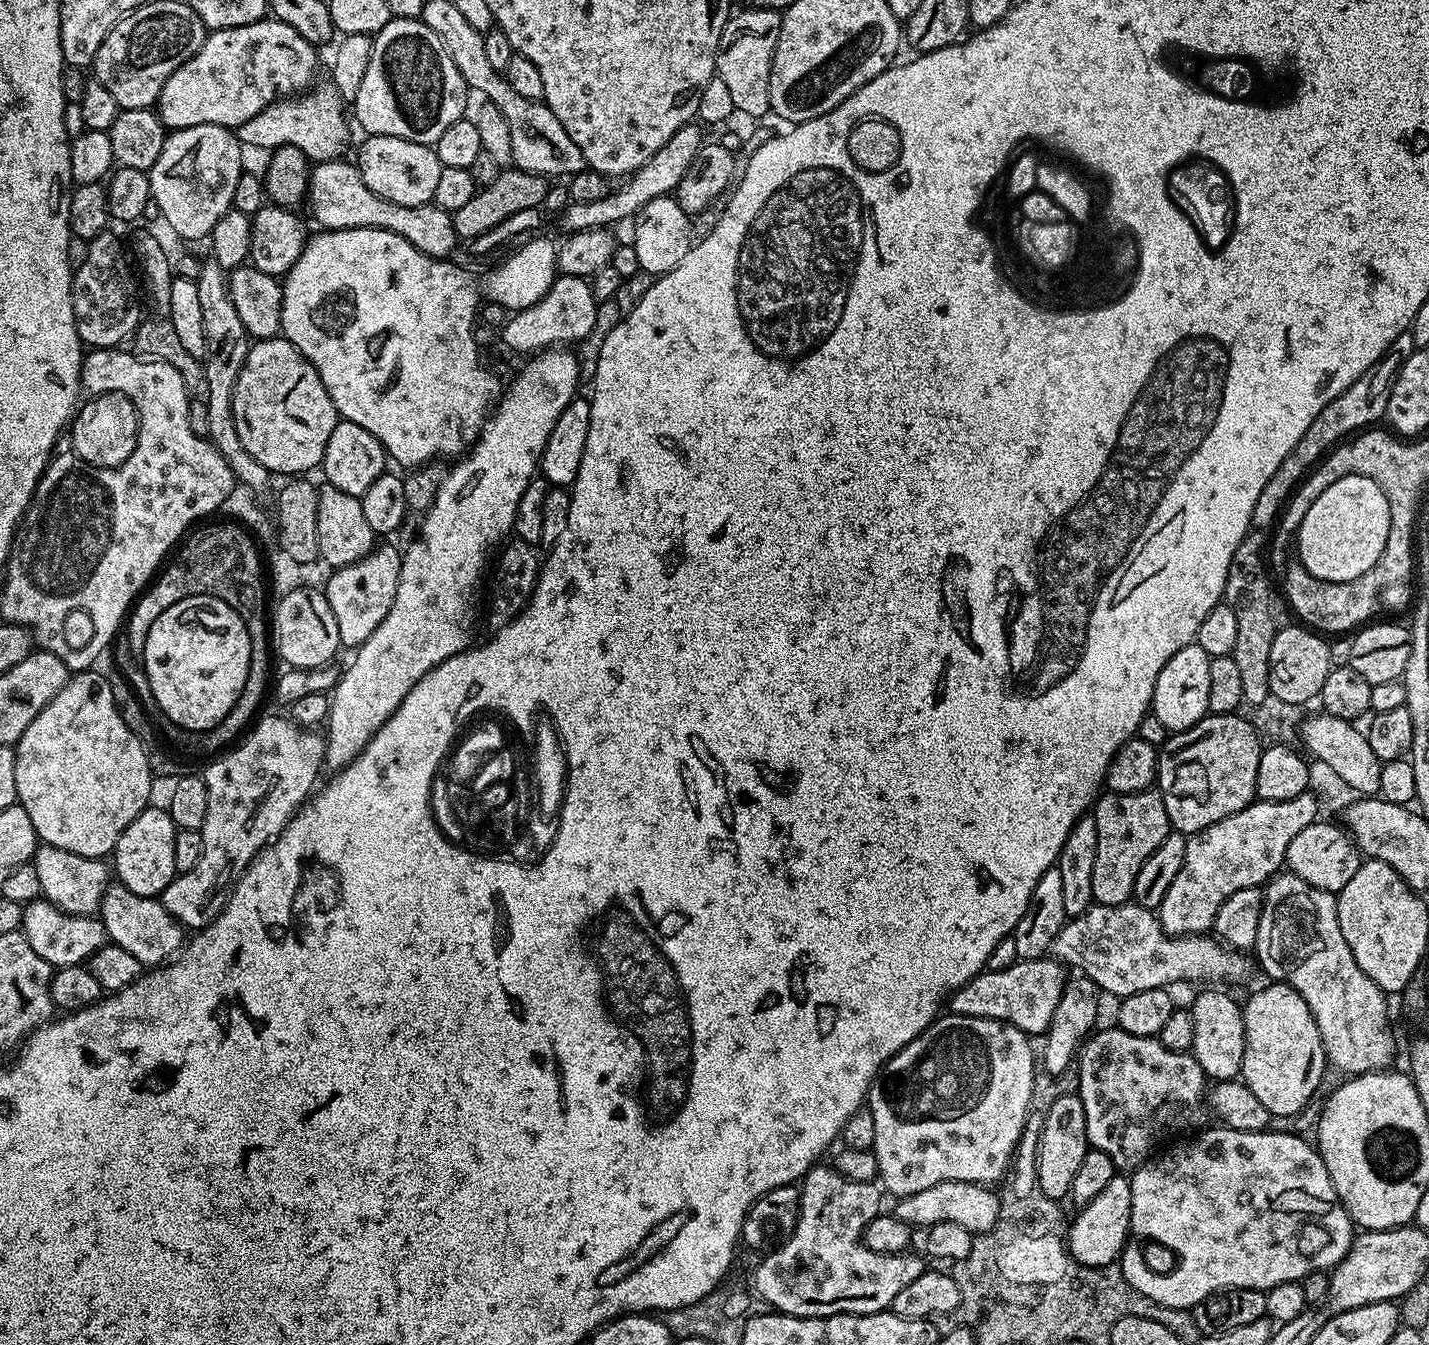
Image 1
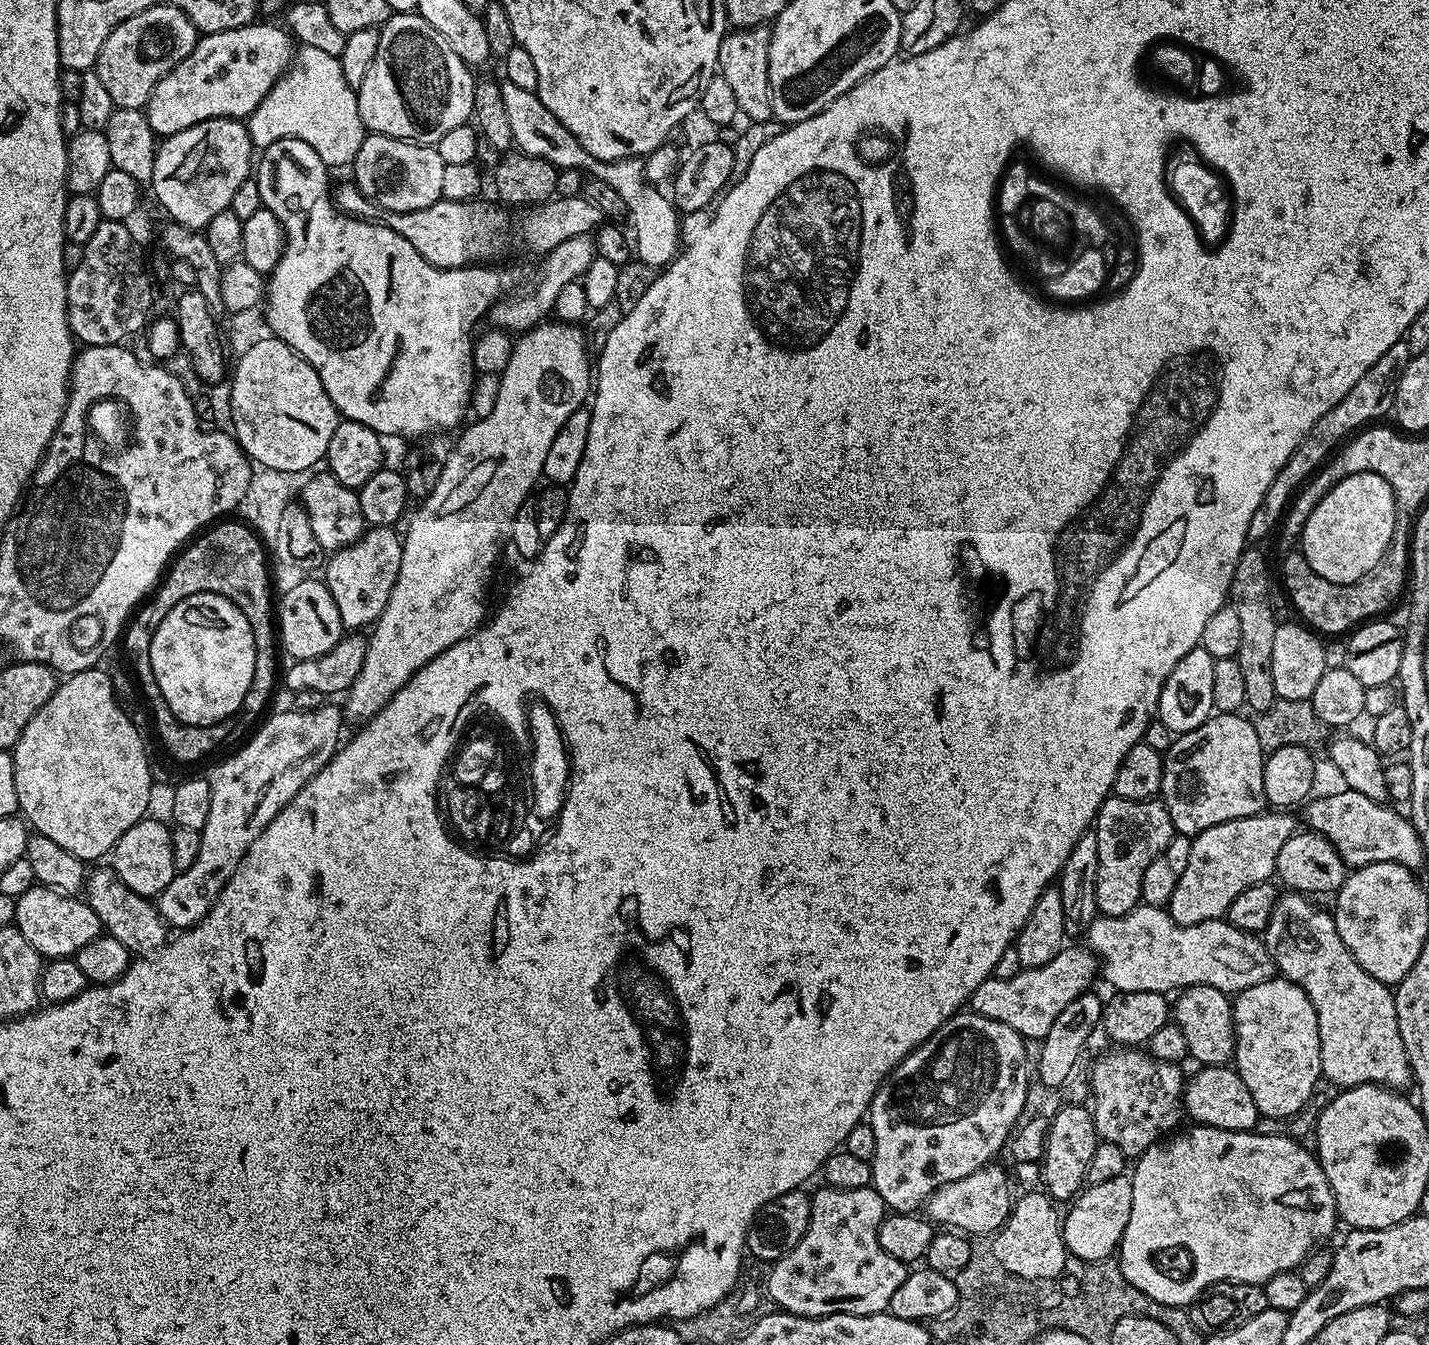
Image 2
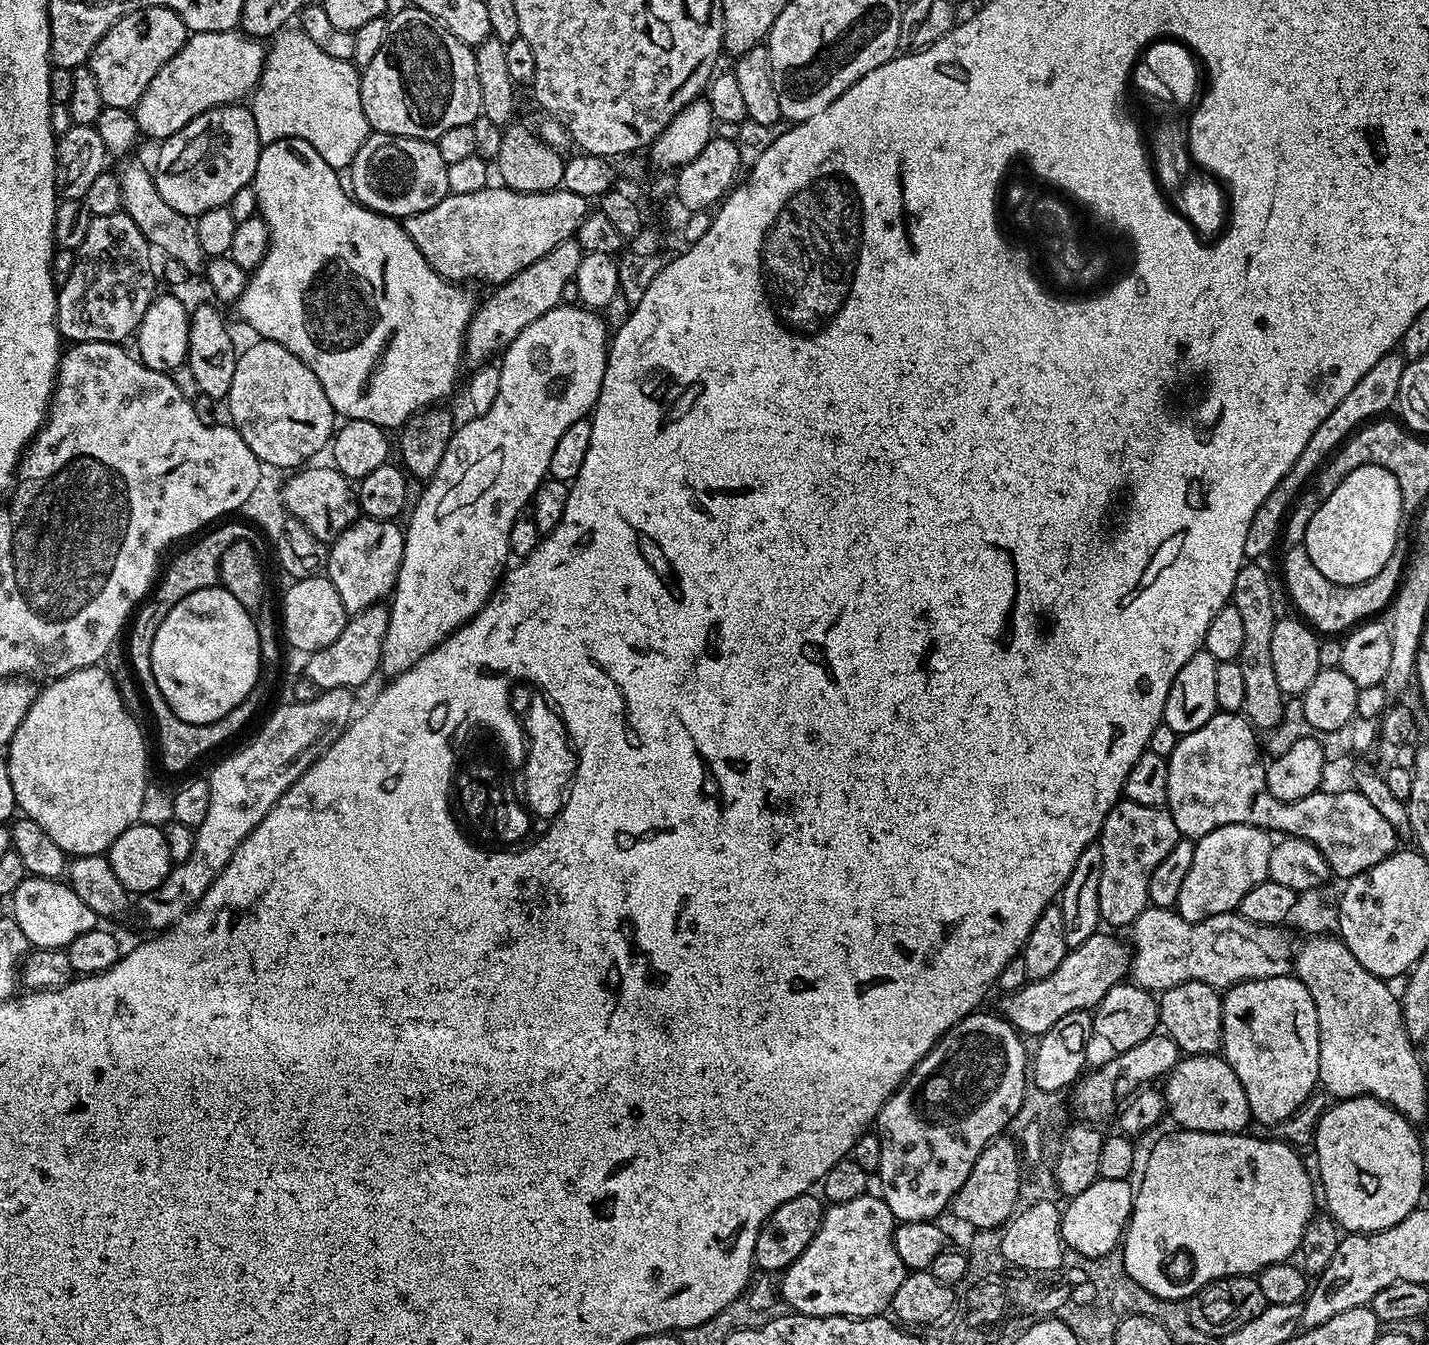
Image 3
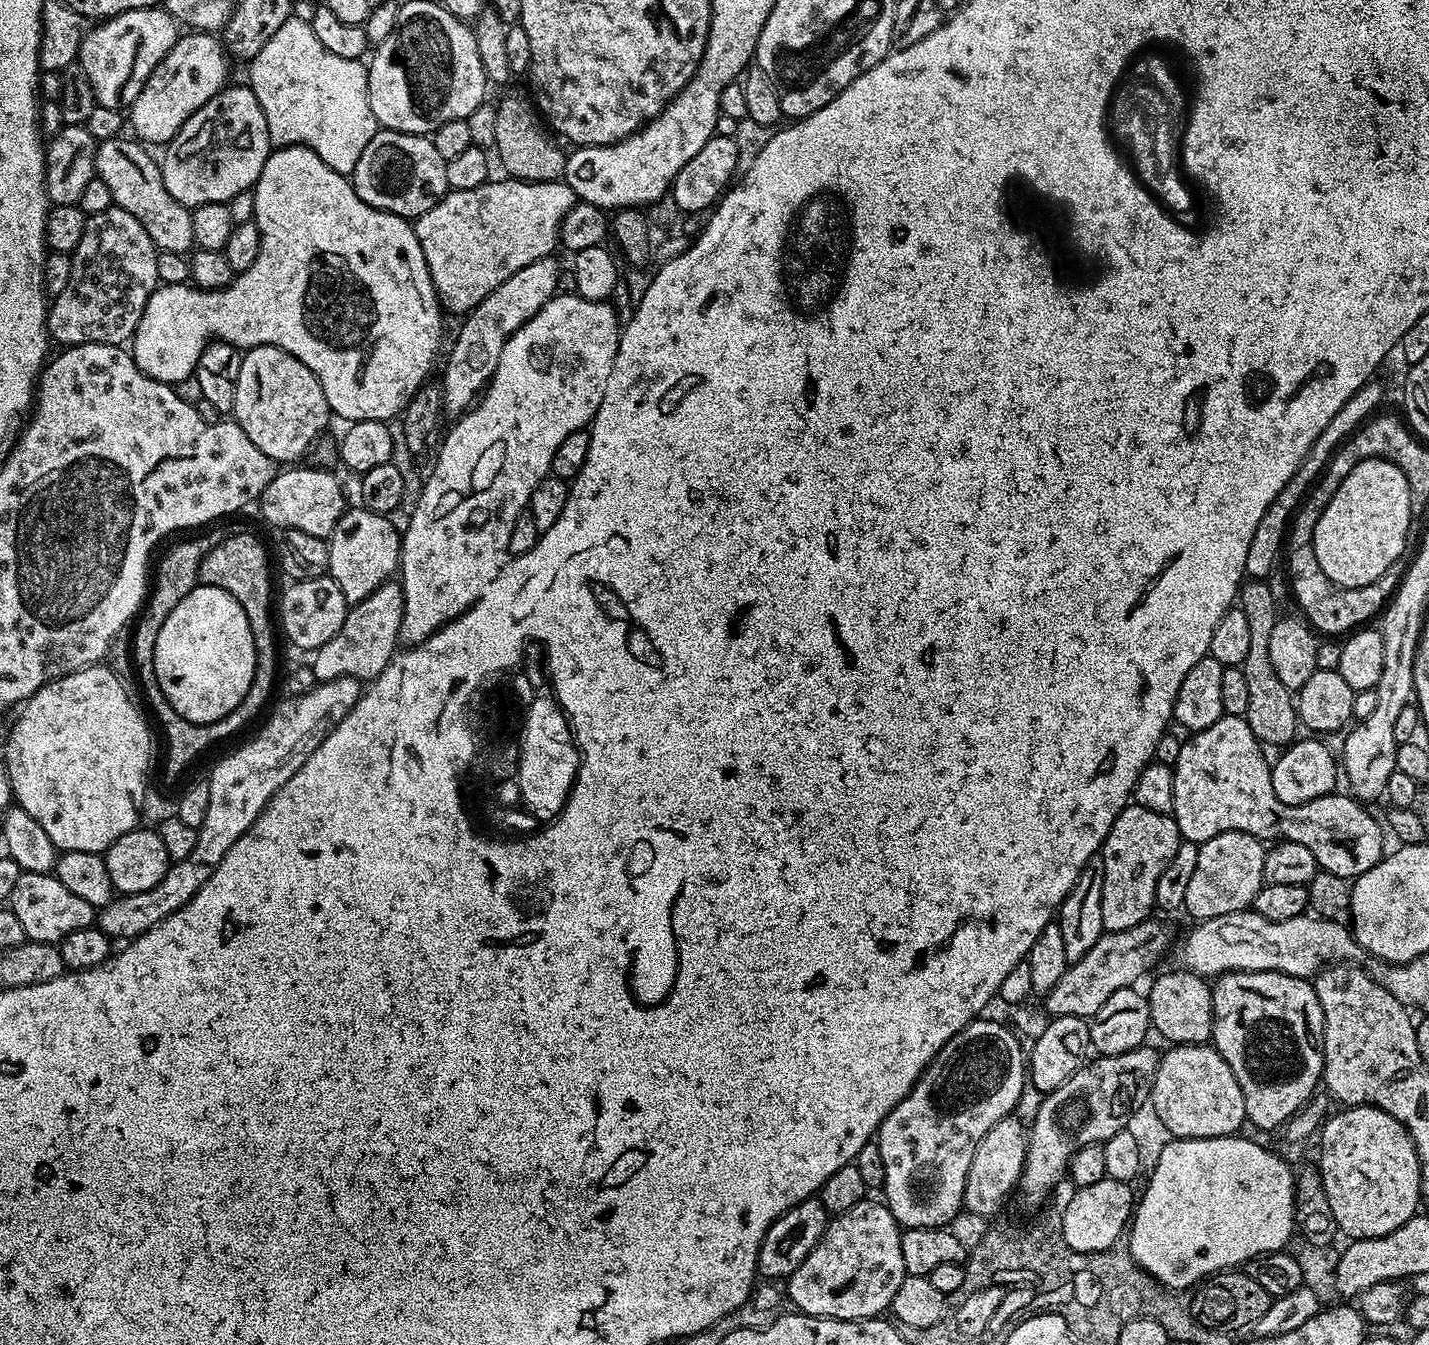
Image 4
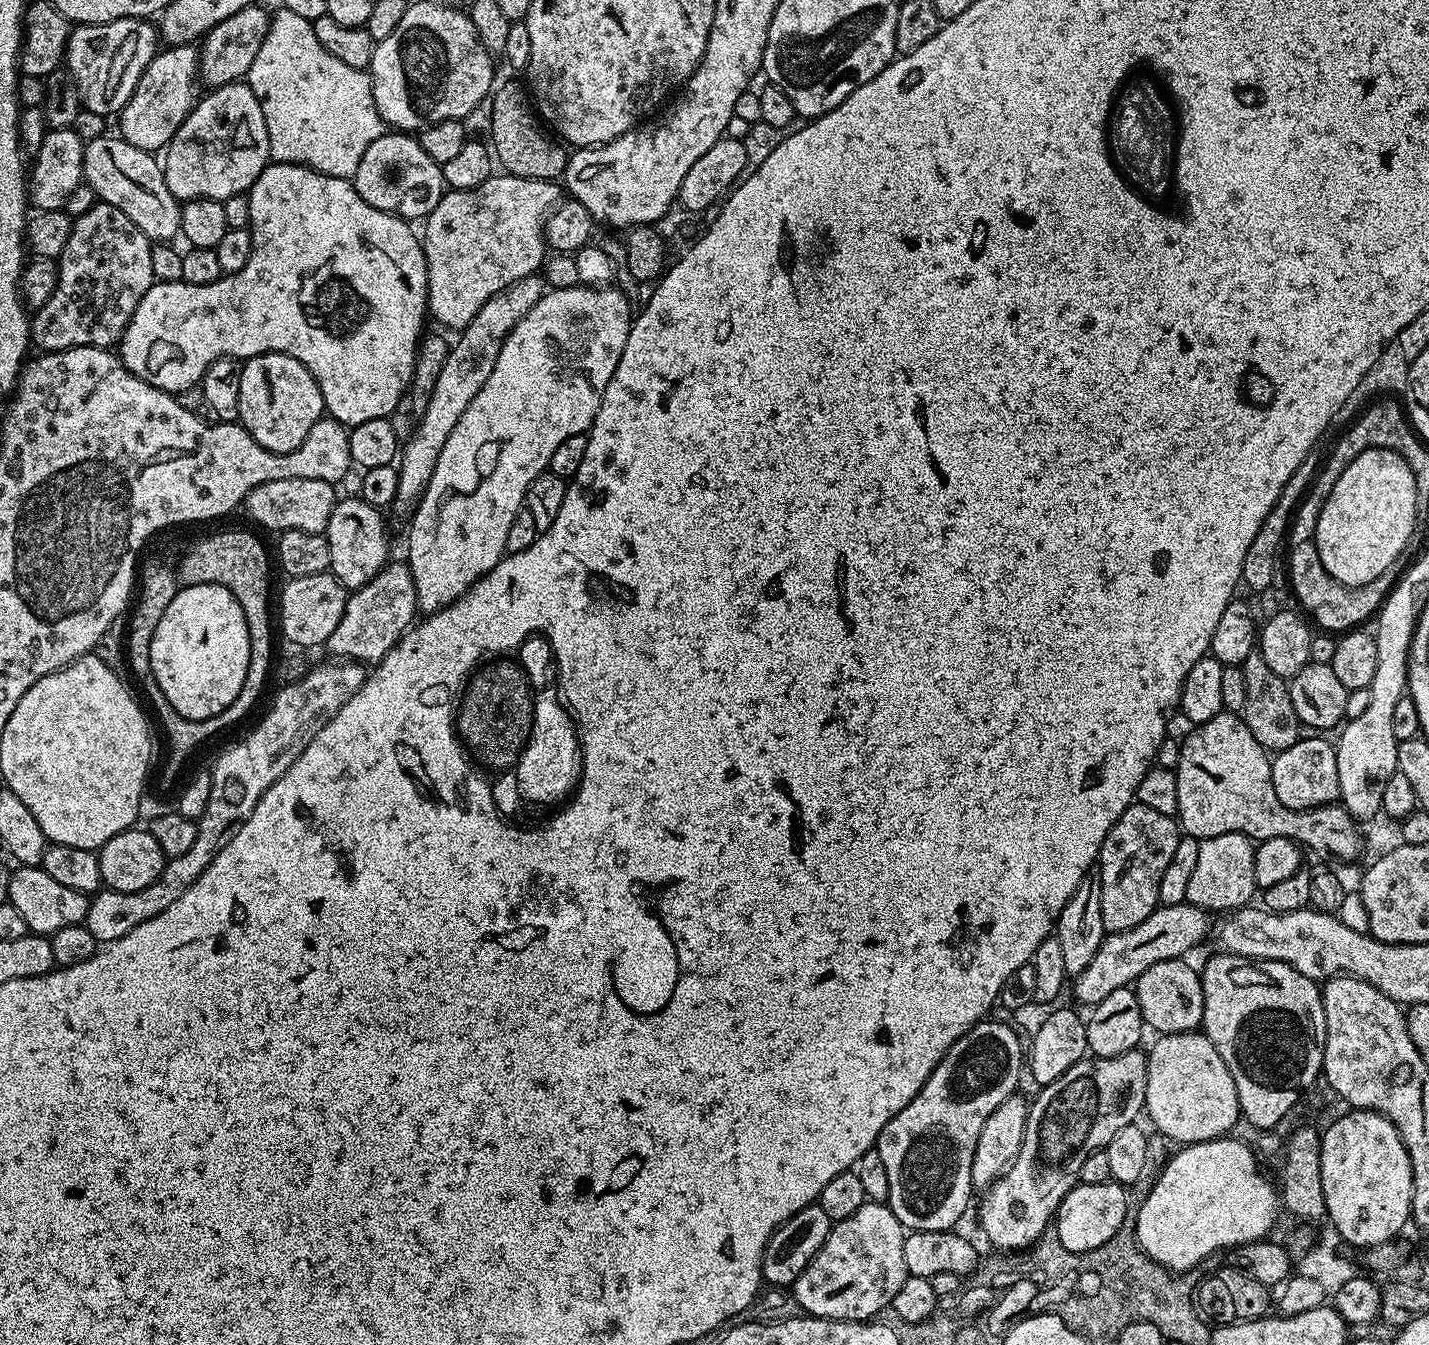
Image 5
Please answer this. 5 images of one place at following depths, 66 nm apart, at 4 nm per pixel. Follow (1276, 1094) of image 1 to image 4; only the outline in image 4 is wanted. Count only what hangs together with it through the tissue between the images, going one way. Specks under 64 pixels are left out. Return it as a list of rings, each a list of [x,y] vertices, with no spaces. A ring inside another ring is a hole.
[[[1231,971],[1215,977],[1212,984],[1212,1038],[1210,1044],[1218,1054],[1222,1054],[1222,1058],[1226,1062],[1226,1066],[1230,1066],[1234,1078],[1238,1078],[1238,1086],[1244,1095],[1247,1120],[1262,1128],[1278,1129],[1279,1124],[1286,1123],[1291,1116],[1293,1119],[1313,1099],[1311,1098],[1312,1091],[1315,1090],[1316,1084],[1318,1088],[1324,1075],[1324,1011],[1316,997],[1315,987],[1307,979],[1287,976],[1281,972]]]

